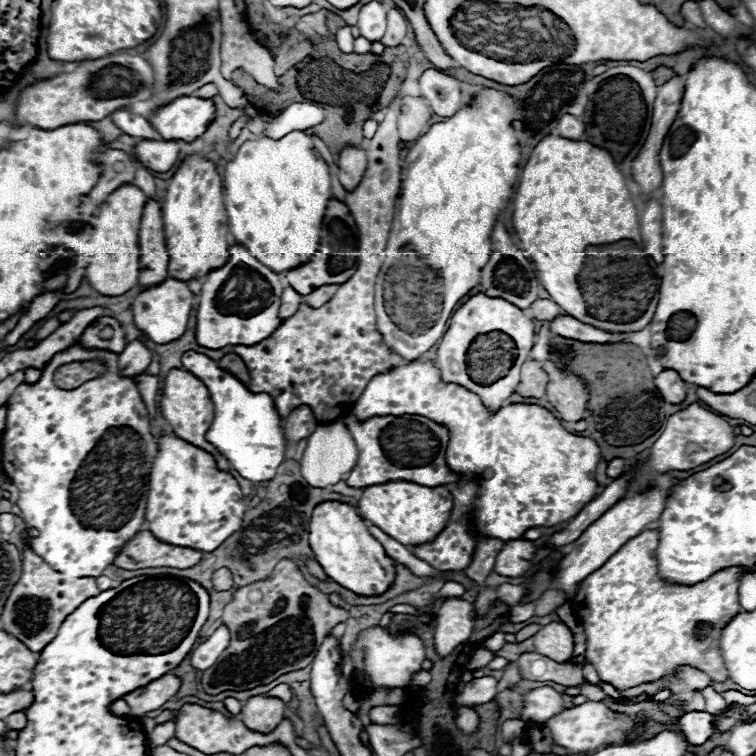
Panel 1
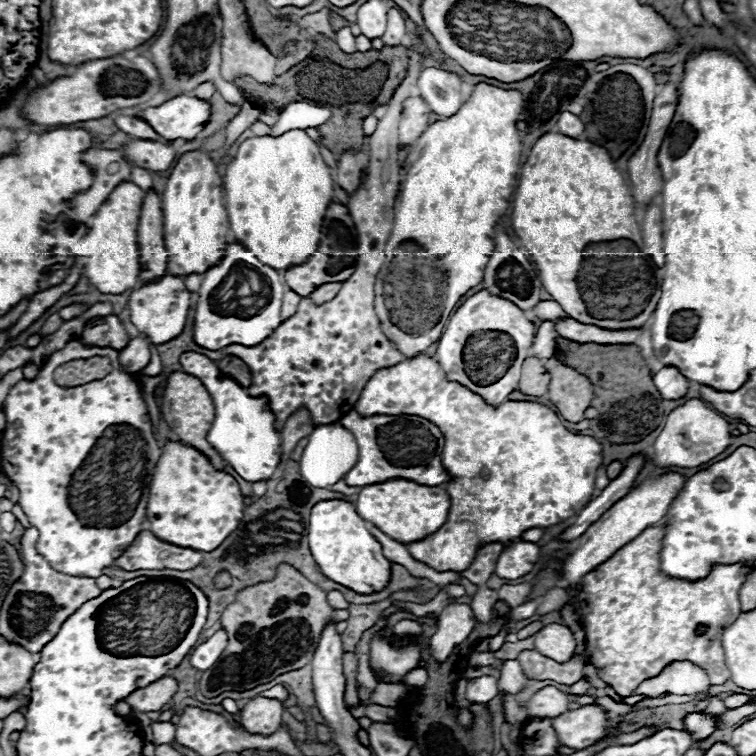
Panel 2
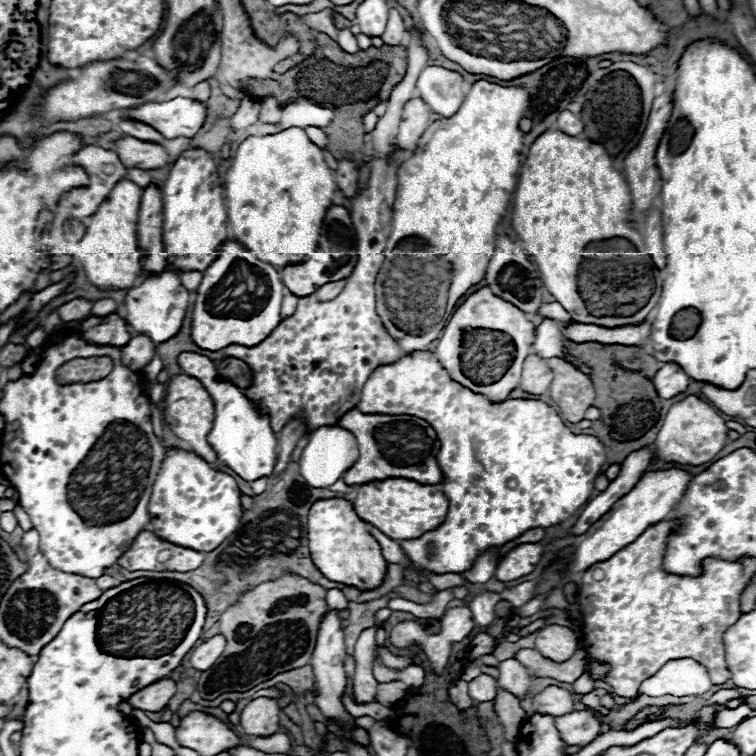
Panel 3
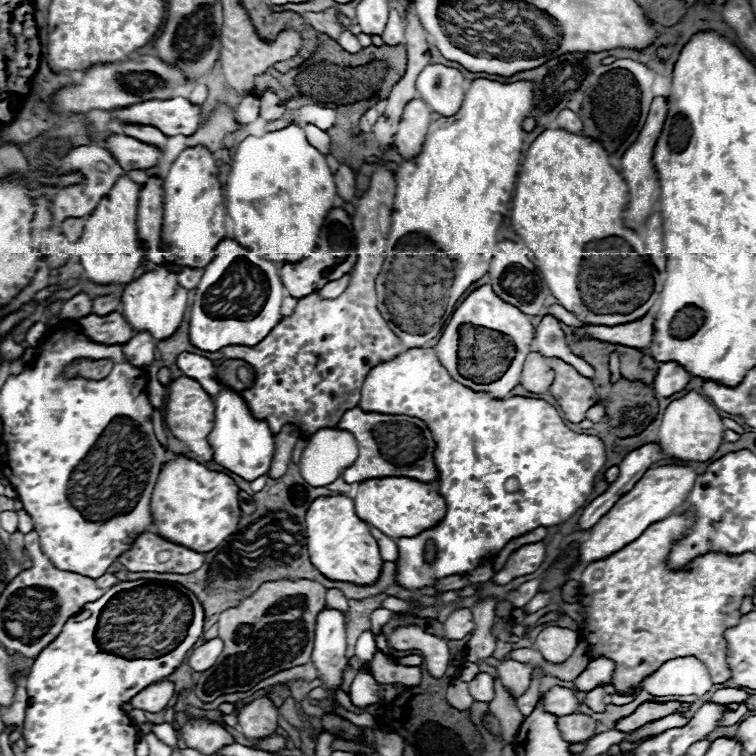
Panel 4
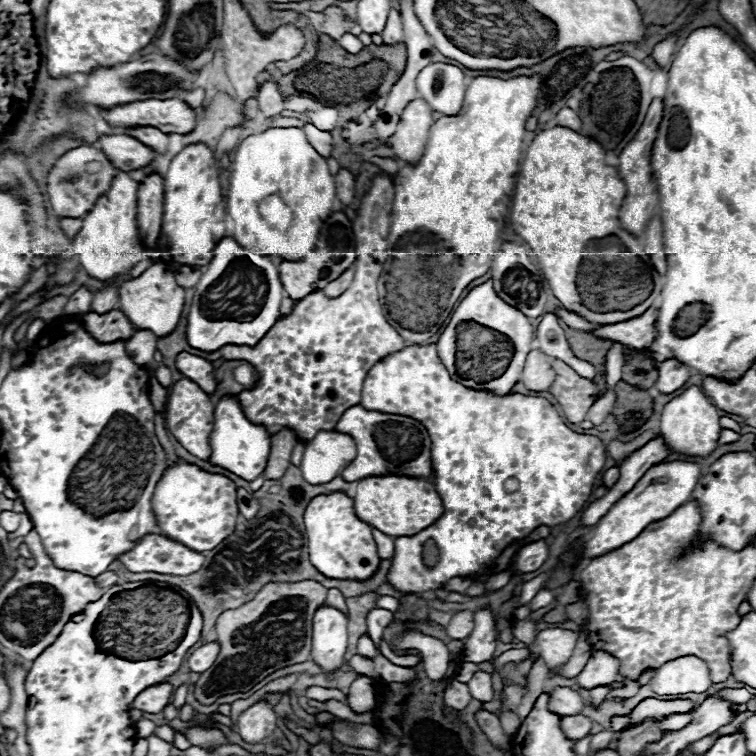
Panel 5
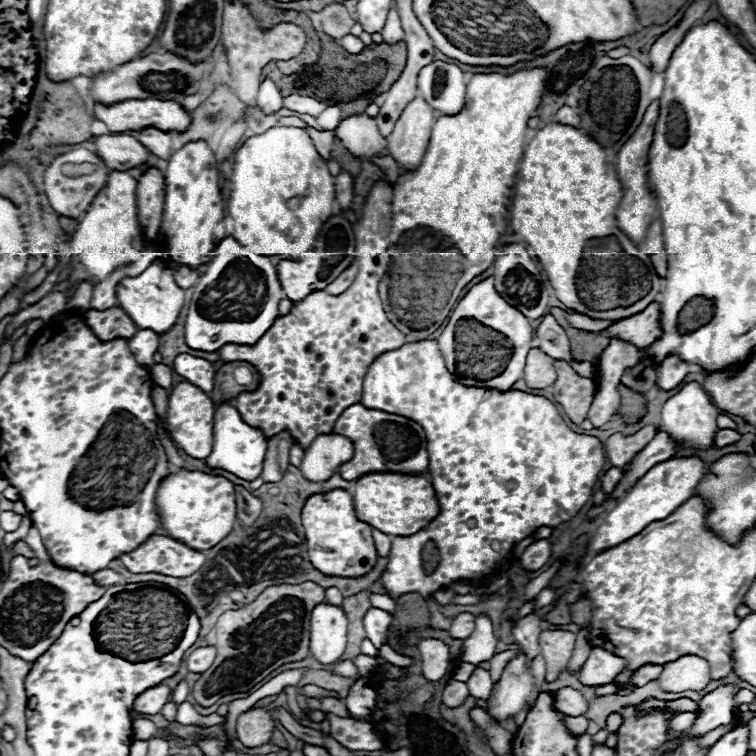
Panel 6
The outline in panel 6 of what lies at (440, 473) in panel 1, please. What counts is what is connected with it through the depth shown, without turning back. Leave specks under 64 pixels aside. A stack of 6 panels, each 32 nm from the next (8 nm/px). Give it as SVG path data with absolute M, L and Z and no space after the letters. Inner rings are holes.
M362 404L346 408L334 426L336 434L342 434L354 442L354 458L340 468L344 480L356 480L370 472L396 472L396 474L426 474L428 472L428 440L424 428L404 416L388 414L382 410L368 410Z

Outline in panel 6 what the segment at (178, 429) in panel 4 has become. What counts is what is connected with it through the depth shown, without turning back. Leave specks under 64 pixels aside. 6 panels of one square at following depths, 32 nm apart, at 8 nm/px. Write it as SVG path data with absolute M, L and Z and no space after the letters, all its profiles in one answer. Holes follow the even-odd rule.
M186 380L176 384L168 394L168 410L166 410L166 424L170 436L176 440L176 444L192 458L204 460L212 452L212 422L214 422L214 404L208 398L208 394L194 384L188 384Z

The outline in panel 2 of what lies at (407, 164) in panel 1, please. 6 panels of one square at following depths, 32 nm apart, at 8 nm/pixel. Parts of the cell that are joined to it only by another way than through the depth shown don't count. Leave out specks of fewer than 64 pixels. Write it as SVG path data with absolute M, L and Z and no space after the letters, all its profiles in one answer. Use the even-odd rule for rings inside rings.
M478 84L468 102L450 118L434 122L416 140L400 168L400 188L394 204L394 224L386 242L386 262L376 276L376 316L382 332L406 356L418 356L440 340L456 302L474 288L494 252L494 226L510 206L520 172L522 142L516 120L524 98L514 90Z

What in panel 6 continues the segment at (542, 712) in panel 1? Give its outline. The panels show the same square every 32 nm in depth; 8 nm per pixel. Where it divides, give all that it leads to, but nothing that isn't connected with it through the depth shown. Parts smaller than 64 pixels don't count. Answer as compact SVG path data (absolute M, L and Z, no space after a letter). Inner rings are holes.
M560 688L554 690L552 694L554 694L554 708L564 716L580 716L588 710L586 698L574 688Z

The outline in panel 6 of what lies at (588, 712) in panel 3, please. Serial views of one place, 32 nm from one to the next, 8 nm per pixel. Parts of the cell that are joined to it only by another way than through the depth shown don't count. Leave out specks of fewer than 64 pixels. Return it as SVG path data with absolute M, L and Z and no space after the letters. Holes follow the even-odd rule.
M566 716L564 718L564 724L566 724L566 728L568 728L568 732L570 734L574 734L574 736L582 736L582 734L586 734L586 730L588 730L588 718L584 718L584 716Z

